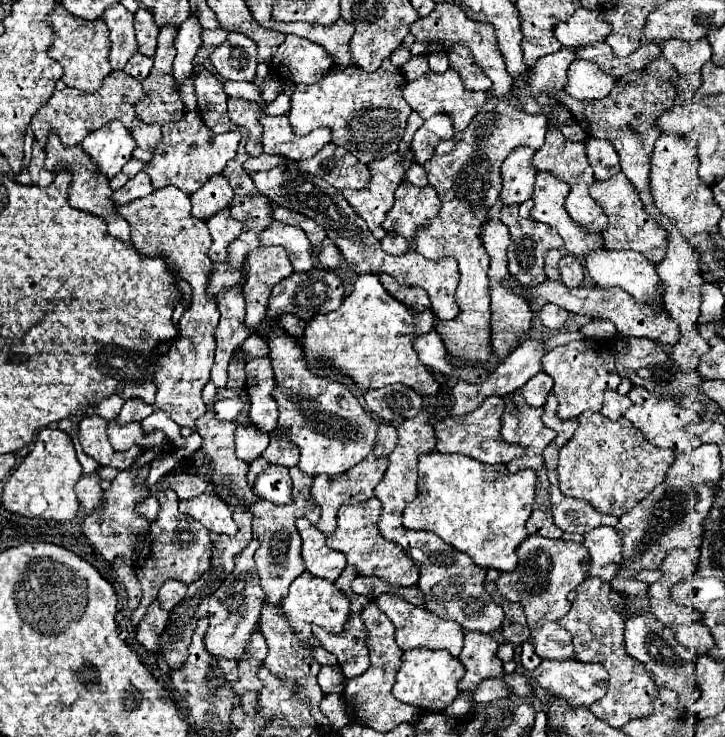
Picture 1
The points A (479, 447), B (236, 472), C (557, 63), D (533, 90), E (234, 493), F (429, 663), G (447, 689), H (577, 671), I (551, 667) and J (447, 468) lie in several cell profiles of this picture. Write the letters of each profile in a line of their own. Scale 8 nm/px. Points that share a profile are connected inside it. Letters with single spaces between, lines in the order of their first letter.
A
B E
C D
F G
H I
J

